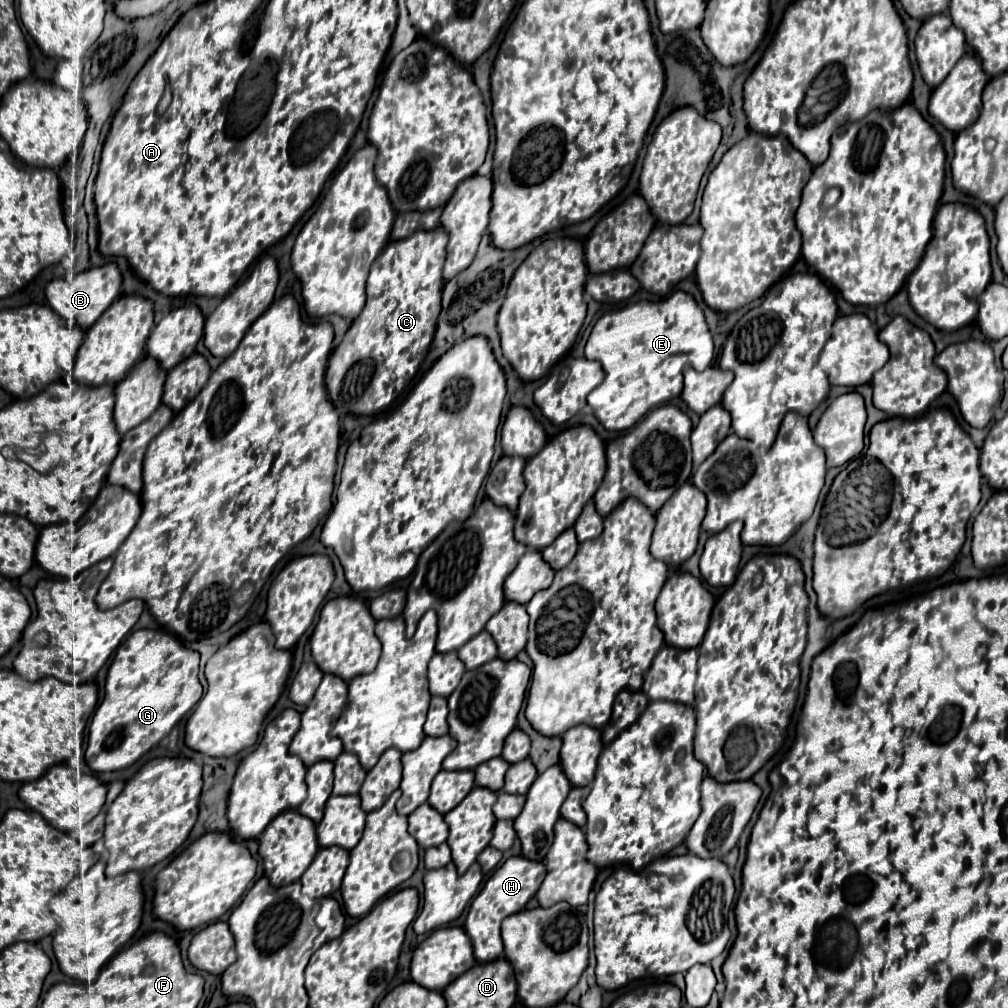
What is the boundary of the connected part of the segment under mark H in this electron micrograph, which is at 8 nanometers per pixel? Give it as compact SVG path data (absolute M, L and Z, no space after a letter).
M509 857L501 867L495 869L495 873L483 885L479 895L473 899L467 913L467 921L465 921L465 931L471 937L477 961L481 963L495 961L497 957L503 955L503 941L499 935L501 921L513 913L519 913L527 905L527 901L537 893L539 885L543 883L545 873L547 871L543 863L531 861L525 857Z

